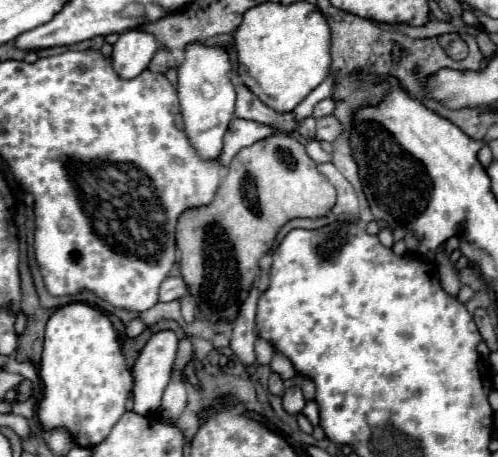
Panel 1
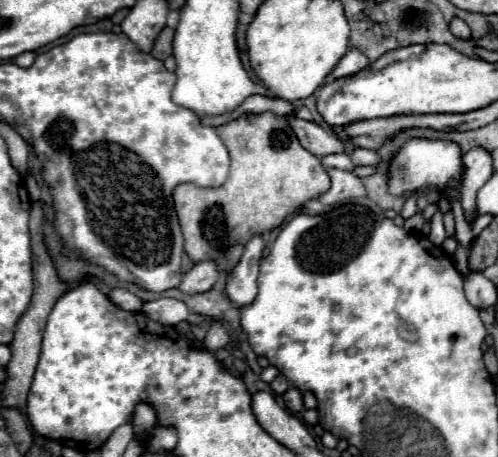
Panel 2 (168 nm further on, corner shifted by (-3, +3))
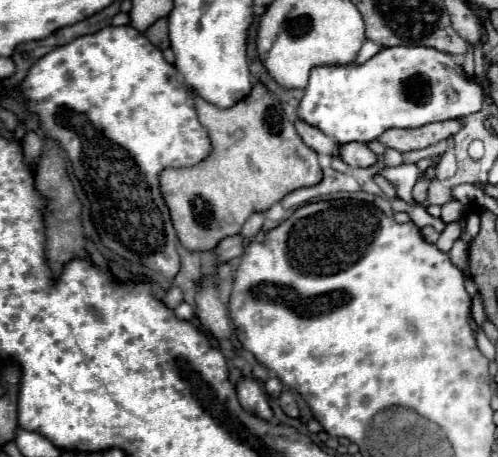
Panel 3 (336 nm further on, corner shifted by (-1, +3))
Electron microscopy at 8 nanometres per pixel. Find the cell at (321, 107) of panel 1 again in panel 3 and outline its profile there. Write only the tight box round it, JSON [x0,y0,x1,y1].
[296,47,482,145]

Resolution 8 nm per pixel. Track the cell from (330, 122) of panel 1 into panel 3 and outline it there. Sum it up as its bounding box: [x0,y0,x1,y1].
[380,119,460,153]

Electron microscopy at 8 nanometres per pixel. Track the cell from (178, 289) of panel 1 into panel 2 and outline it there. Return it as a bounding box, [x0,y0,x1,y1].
[178,261,220,295]

